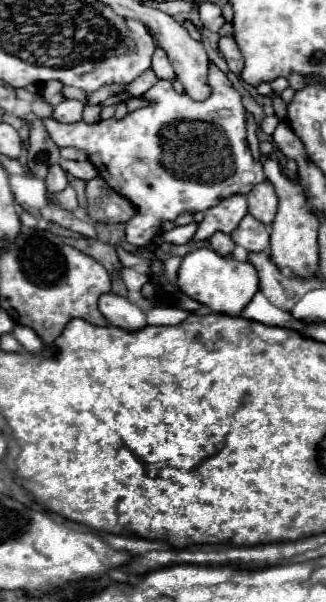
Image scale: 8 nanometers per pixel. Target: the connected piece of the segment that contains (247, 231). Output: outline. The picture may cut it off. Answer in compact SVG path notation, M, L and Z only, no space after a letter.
M246 215L238 223L236 231L230 233L230 237L234 239L234 243L242 245L250 253L266 251L268 249L268 243L270 243L270 227L264 225L264 223L260 223L252 215Z

